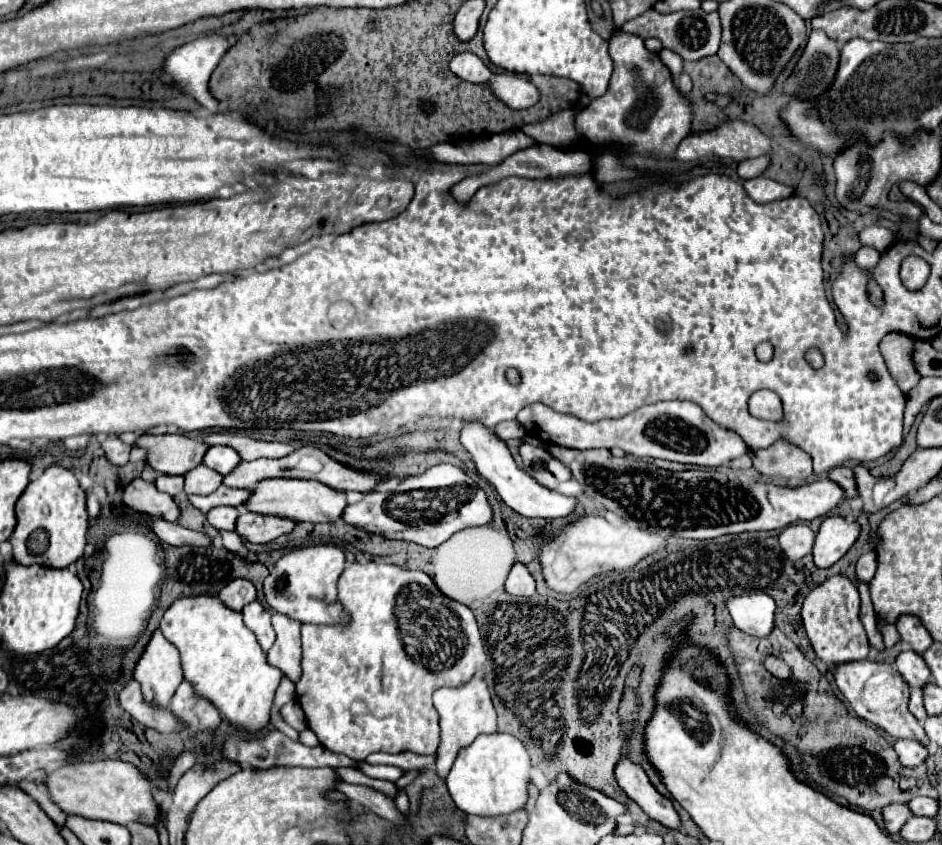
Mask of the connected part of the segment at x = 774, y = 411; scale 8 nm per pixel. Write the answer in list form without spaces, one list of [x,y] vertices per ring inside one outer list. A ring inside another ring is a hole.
[[[759,390],[749,400],[749,412],[764,420],[781,420],[781,400],[771,390]]]

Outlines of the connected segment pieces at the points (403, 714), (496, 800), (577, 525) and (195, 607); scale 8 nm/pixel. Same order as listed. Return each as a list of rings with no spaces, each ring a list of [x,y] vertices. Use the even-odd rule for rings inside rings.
[[[371,560],[367,564],[353,562],[339,576],[337,588],[339,588],[339,602],[341,602],[343,610],[349,614],[349,624],[345,624],[345,626],[341,626],[341,624],[335,624],[335,626],[329,626],[329,624],[301,624],[301,650],[303,650],[303,654],[301,654],[301,678],[295,682],[295,700],[299,702],[301,710],[305,712],[307,726],[317,734],[319,742],[325,748],[329,748],[331,752],[345,754],[345,756],[349,756],[353,760],[359,760],[359,762],[363,762],[373,752],[399,754],[399,752],[409,750],[409,752],[415,752],[415,754],[435,754],[437,746],[439,746],[439,716],[437,716],[435,706],[431,702],[433,692],[441,686],[463,684],[463,680],[469,680],[471,676],[475,676],[477,668],[485,664],[481,632],[479,632],[479,626],[477,626],[477,620],[475,620],[473,612],[465,604],[447,598],[425,572],[401,568],[401,566],[395,566],[395,564],[375,562],[375,560]],[[357,698],[361,698],[367,704],[367,712],[363,716],[353,716],[349,712],[351,702],[357,700]]]
[[[507,732],[481,734],[473,744],[459,750],[445,782],[457,808],[477,816],[499,816],[523,808],[529,800],[529,754],[521,740]]]
[[[581,516],[575,522],[563,526],[555,538],[539,546],[539,564],[543,578],[551,590],[567,596],[577,596],[581,592],[581,586],[591,578],[613,570],[629,570],[649,554],[659,552],[663,546],[665,538],[661,536],[647,534],[639,528],[629,528],[627,524],[615,526],[601,516]]]
[[[183,596],[165,610],[161,630],[181,654],[183,676],[187,676],[235,728],[257,732],[269,724],[273,696],[283,672],[267,664],[265,652],[255,634],[243,624],[241,612],[227,608],[215,596]]]

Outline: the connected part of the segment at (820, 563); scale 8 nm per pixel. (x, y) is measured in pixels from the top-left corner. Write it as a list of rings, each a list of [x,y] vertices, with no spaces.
[[[827,516],[819,528],[813,546],[813,562],[817,568],[833,566],[857,540],[861,528],[841,516]]]

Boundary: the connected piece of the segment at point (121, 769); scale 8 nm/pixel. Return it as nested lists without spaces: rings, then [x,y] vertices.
[[[95,760],[63,764],[45,776],[51,800],[65,812],[83,818],[107,820],[127,826],[129,822],[157,824],[159,808],[151,792],[151,782],[131,764],[121,760]]]

